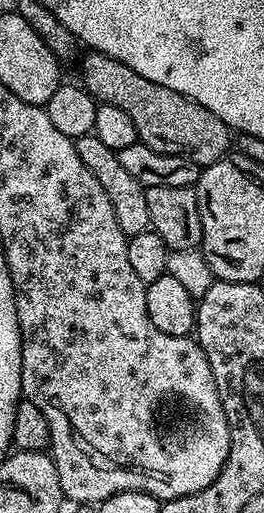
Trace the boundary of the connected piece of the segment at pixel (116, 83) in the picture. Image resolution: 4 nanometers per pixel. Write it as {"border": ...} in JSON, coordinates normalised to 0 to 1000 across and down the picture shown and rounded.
{"border":[[[326,101],[295,129],[295,144],[311,150],[299,152],[303,166],[352,187],[360,199],[390,207],[455,211],[500,232],[500,244],[523,259],[523,275],[576,288],[576,296],[663,300],[697,312],[727,312],[758,327],[799,324],[818,312],[860,306],[875,290],[867,285],[879,285],[871,248],[848,242],[848,234],[833,234],[833,226],[803,226],[788,211],[742,203],[742,195],[682,187],[682,179],[652,179],[652,172],[621,172],[621,164],[576,164],[576,156],[500,140],[485,125],[455,125],[455,117],[424,117],[424,109],[394,109],[367,101]]]}

